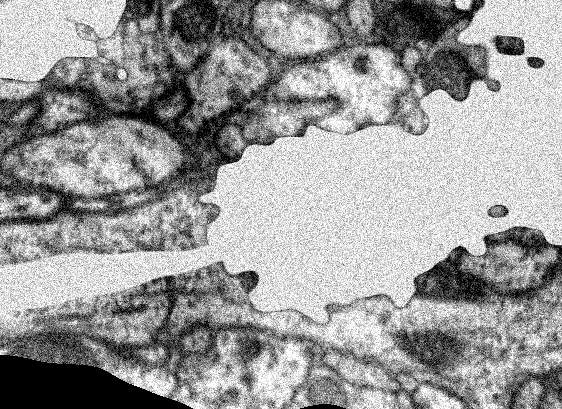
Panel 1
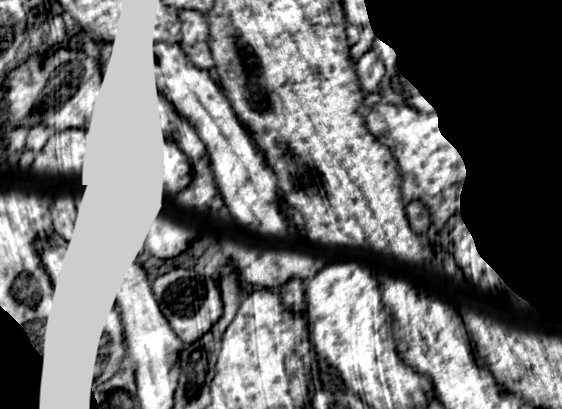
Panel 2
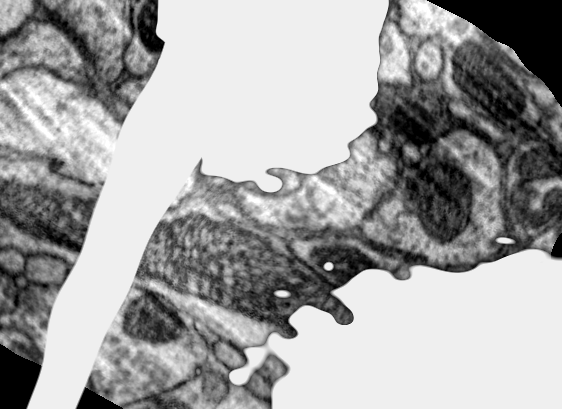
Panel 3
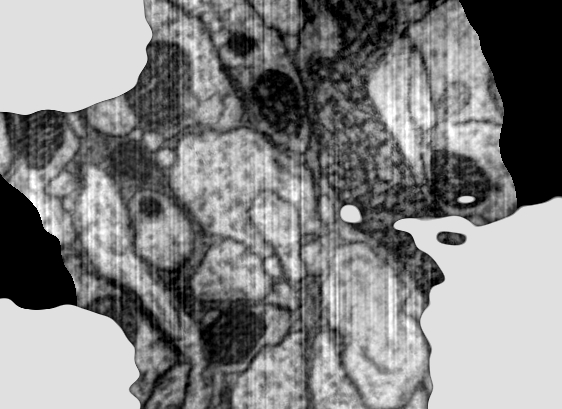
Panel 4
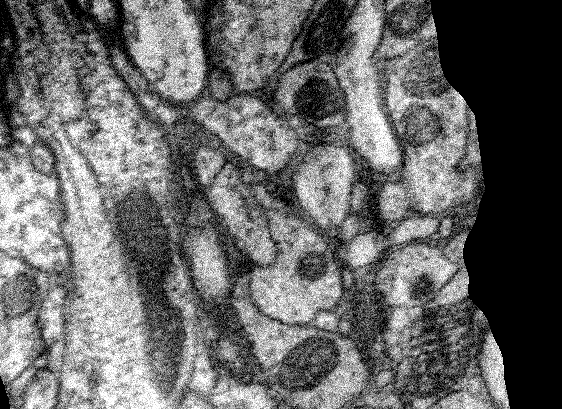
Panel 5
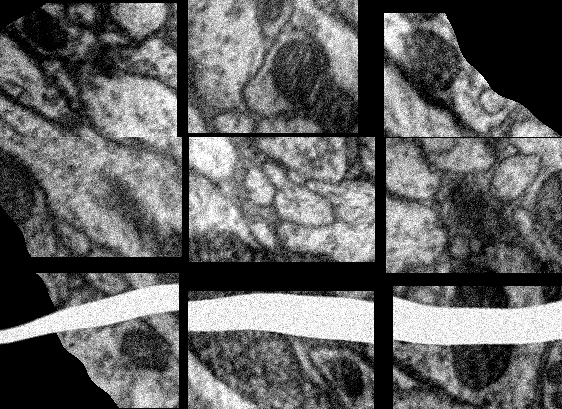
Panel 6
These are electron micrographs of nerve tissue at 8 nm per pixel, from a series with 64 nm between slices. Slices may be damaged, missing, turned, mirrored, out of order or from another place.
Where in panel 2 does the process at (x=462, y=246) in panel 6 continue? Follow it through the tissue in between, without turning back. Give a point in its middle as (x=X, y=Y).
(x=37, y=136)

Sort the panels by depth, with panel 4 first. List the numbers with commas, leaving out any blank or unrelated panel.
4, 3, 6, 1, 5, 2

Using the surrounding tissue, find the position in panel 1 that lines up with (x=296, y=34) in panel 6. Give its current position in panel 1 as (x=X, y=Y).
(x=173, y=5)

